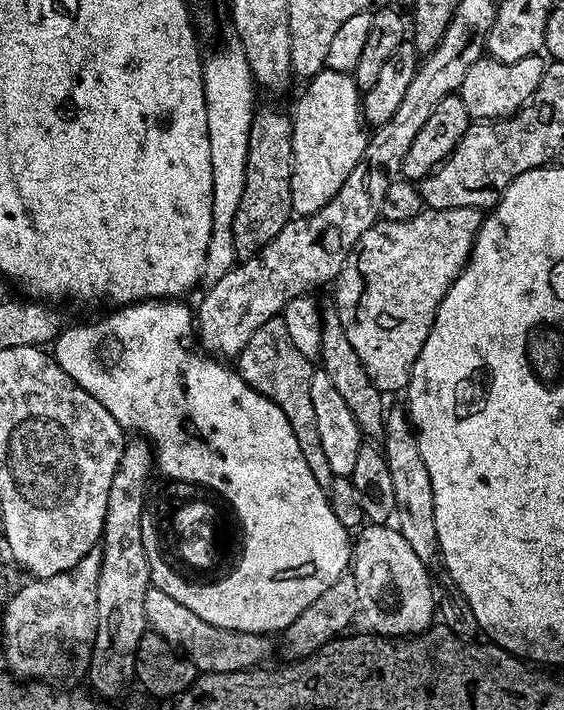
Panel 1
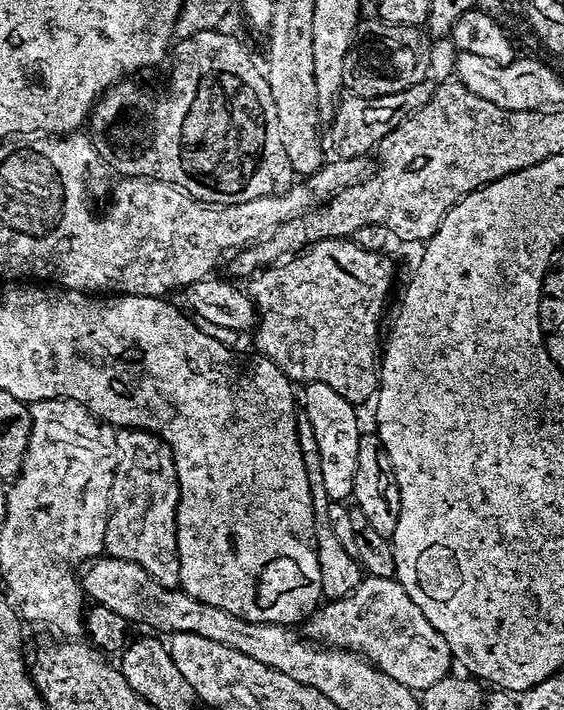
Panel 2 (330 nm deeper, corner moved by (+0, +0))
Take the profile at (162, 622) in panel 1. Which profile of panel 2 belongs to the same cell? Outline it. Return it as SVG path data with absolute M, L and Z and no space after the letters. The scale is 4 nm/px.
M365 575L358 590L346 594L346 598L321 603L304 626L302 632L307 639L321 646L357 652L417 694L453 671L452 647L430 626L430 618L418 610L399 579L390 576Z

